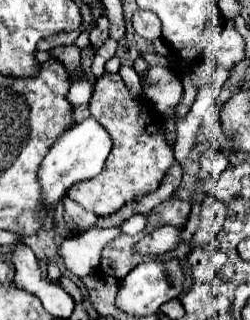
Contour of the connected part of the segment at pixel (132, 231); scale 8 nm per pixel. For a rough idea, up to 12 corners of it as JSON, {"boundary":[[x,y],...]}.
{"boundary":[[132,215],[120,225],[122,233],[136,235],[146,227],[144,215]]}

